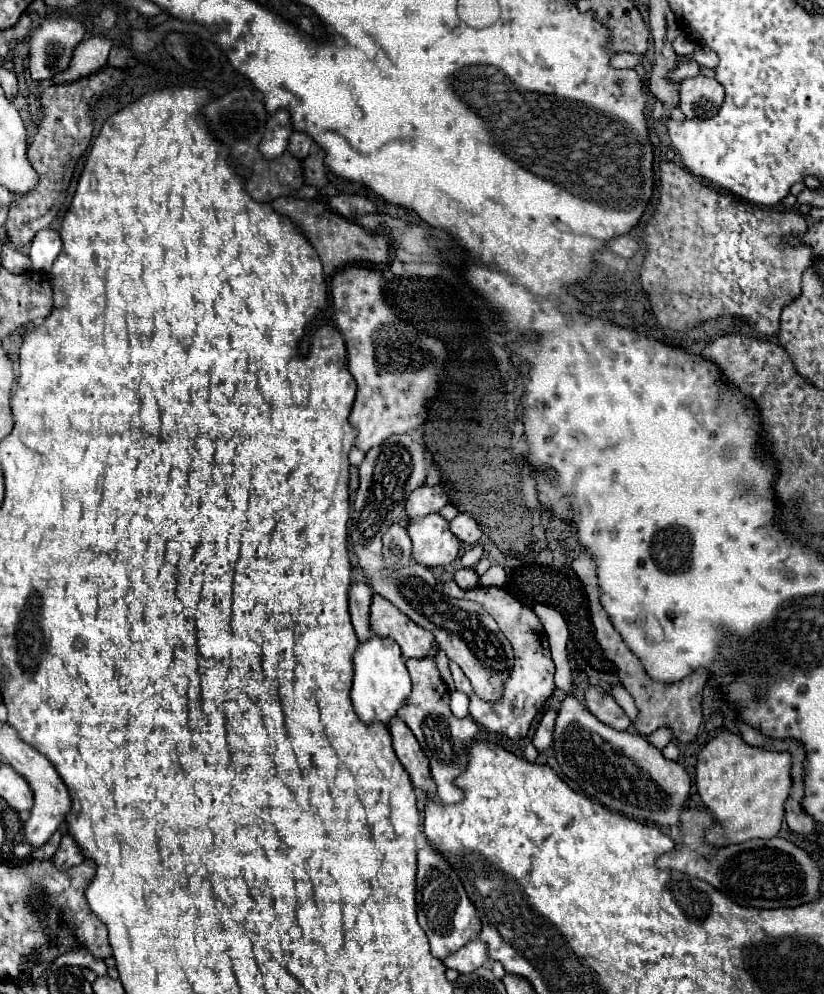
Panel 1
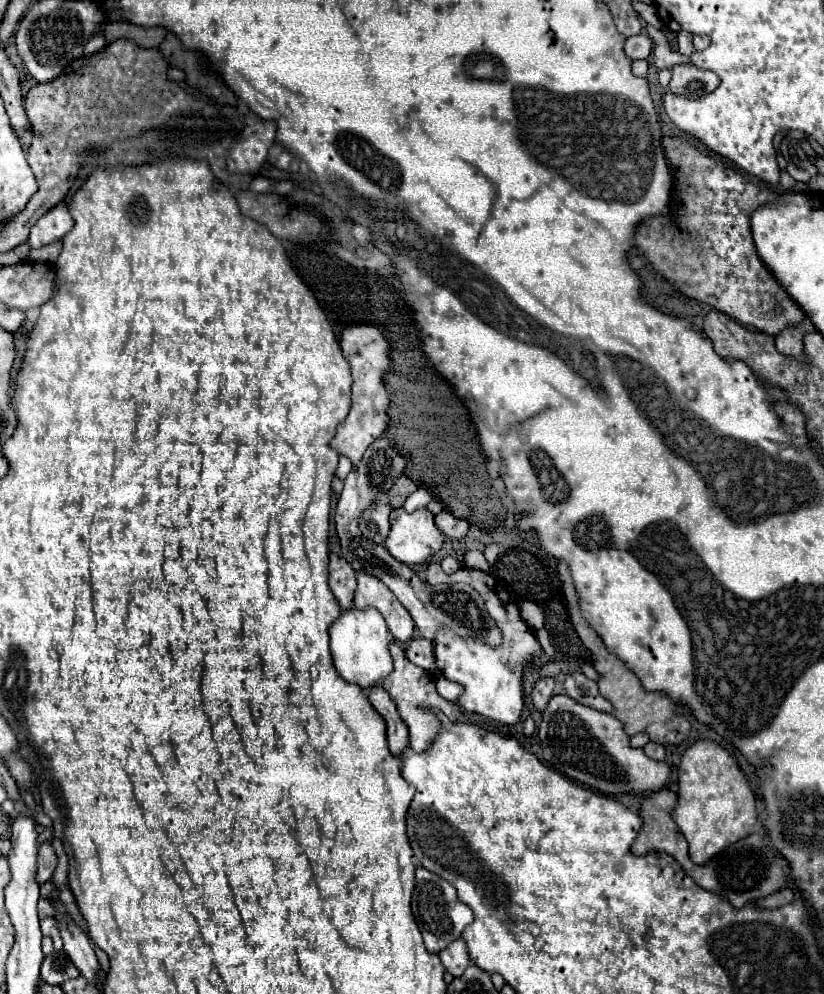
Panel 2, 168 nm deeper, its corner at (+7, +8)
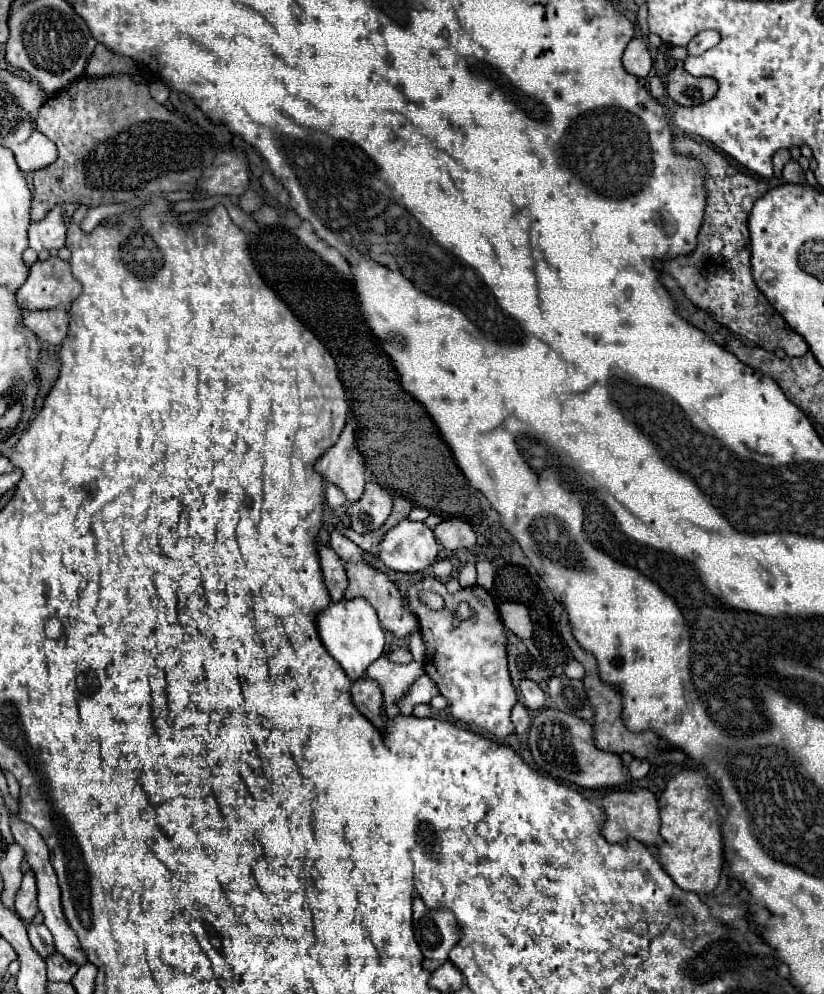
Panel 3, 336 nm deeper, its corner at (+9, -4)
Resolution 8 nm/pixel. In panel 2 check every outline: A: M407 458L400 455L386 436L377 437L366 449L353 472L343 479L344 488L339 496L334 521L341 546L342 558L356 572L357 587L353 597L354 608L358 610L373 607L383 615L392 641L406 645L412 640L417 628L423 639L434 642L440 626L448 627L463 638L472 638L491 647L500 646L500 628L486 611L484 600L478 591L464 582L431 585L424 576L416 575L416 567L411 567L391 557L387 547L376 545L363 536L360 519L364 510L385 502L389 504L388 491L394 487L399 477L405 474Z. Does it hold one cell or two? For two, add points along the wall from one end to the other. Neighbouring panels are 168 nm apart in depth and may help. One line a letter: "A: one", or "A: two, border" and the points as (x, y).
A: two, border (356, 572), (367, 572), (375, 576), (409, 613), (415, 627)

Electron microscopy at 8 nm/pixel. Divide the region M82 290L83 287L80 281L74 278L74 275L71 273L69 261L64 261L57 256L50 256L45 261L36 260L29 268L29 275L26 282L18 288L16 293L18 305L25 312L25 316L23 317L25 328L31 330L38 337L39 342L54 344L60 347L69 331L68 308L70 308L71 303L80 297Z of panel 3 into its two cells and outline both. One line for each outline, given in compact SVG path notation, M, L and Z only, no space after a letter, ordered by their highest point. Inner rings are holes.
M50 256L31 265L26 282L18 288L16 299L24 312L53 307L68 309L82 290L80 281L71 273L69 261Z
M53 307L25 312L23 324L38 337L39 342L60 347L69 331L69 310Z

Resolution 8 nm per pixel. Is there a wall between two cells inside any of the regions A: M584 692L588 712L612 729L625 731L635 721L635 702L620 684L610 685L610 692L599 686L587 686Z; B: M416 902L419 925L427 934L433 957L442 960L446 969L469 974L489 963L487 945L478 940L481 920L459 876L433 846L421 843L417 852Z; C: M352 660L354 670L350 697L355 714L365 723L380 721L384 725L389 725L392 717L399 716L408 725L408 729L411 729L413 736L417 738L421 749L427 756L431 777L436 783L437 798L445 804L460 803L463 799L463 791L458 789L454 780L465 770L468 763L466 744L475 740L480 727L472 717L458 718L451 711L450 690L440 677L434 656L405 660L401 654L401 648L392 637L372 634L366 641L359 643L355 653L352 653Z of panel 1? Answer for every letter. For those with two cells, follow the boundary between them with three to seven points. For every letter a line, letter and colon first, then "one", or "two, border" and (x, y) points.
A: two, border (610, 692), (612, 698), (631, 722)
B: two, border (477, 939), (470, 940), (442, 960)
C: two, border (405, 660), (404, 665), (410, 678), (411, 687), (410, 692), (396, 711), (397, 715)

